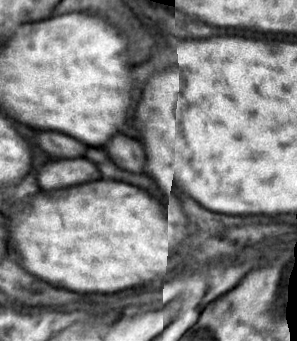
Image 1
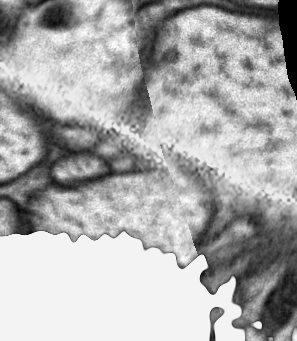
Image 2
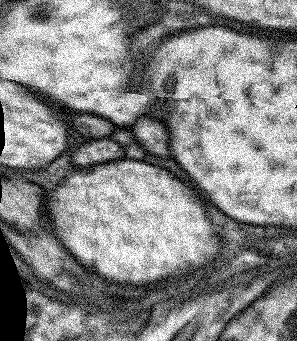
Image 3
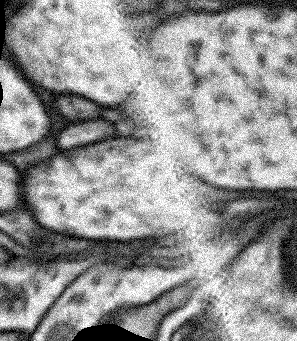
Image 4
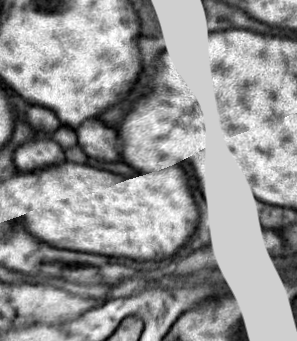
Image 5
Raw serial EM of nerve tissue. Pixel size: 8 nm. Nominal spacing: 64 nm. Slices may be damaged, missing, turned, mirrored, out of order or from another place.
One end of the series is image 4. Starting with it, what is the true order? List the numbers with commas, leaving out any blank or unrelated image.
4, 1, 3, 2, 5

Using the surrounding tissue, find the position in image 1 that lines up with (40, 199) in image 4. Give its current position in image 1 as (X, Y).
(22, 244)

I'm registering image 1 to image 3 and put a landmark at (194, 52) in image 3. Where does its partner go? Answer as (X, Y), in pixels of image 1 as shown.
(200, 60)

